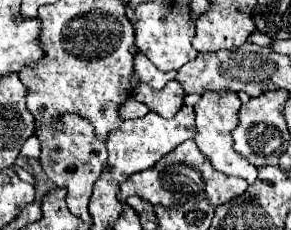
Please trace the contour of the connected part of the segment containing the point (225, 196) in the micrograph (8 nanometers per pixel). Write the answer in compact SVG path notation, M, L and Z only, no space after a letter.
M188 141L180 147L176 147L176 151L170 151L168 155L164 155L164 159L160 159L154 167L130 175L122 183L118 197L124 203L124 199L128 199L130 195L138 195L142 199L148 199L152 205L162 205L166 209L178 207L190 199L210 199L210 203L216 207L236 195L242 195L246 189L248 189L248 183L244 179L228 177L220 171L214 171L214 167L202 155L202 151L196 147L196 143Z

